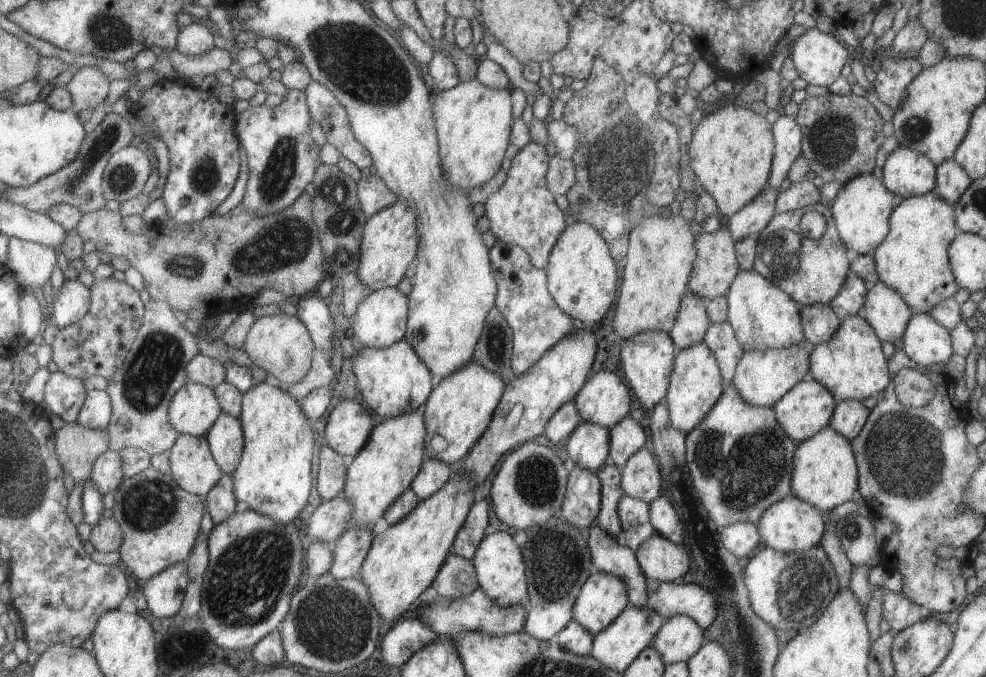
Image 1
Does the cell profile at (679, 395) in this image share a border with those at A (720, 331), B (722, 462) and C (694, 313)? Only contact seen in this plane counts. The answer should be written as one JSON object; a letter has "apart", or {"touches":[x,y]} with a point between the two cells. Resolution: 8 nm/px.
{"A":{"touches":[715,361]},"B":{"touches":[706,412]},"C":{"touches":[690,345]}}

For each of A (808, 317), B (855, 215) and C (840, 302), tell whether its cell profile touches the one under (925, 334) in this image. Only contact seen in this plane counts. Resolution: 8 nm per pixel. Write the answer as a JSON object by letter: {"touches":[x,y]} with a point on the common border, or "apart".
{"A":"apart","B":"apart","C":"apart"}

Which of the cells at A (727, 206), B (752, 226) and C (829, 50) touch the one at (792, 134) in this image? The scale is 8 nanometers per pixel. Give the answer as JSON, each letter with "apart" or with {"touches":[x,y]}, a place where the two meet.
{"A":{"touches":[772,153]},"B":{"touches":[772,187]},"C":"apart"}

